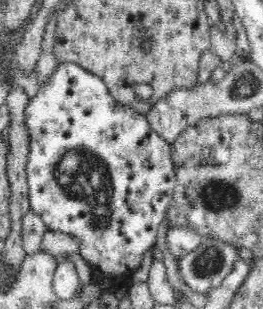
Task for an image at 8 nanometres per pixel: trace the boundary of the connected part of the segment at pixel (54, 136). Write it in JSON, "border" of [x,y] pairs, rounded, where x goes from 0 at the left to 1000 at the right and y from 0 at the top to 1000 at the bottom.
{"border":[[[224,201],[213,220],[152,265],[152,282],[122,317],[106,320],[91,362],[91,401],[106,421],[106,631],[114,680],[148,693],[179,744],[232,748],[300,773],[300,809],[289,816],[346,858],[357,903],[414,896],[426,919],[464,919],[494,906],[498,887],[532,864],[559,806],[574,806],[597,777],[605,725],[631,706],[639,660],[650,654],[665,605],[665,537],[654,531],[646,463],[605,440],[559,395],[551,366],[506,359],[449,333],[414,304],[407,275],[373,246],[350,243],[281,201]]]}

